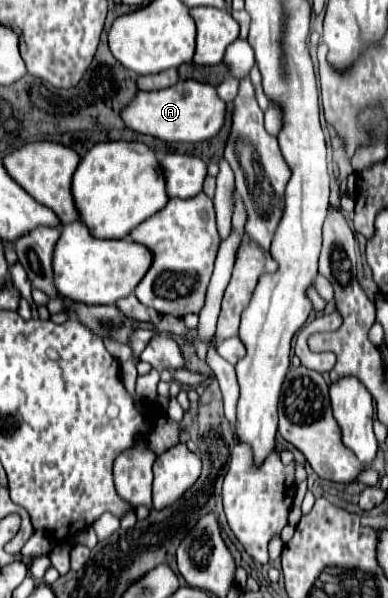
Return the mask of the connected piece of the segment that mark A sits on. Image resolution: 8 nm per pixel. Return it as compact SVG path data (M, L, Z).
M182 80L166 90L140 90L134 102L122 110L122 118L128 128L140 134L150 134L164 142L204 142L222 130L226 118L226 102L218 98L214 86L196 80Z

